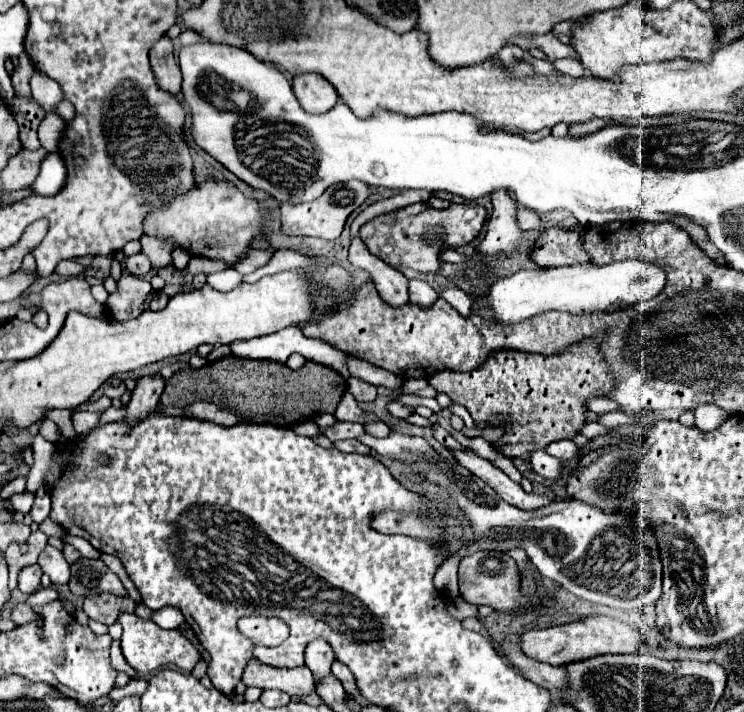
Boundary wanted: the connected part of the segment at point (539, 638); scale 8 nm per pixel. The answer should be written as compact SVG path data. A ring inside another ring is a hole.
M608 616L586 618L580 622L572 622L566 626L546 628L546 630L530 630L520 636L520 648L526 656L538 662L546 662L550 666L566 666L578 660L588 660L602 654L634 654L642 644L642 636L636 628L622 624Z

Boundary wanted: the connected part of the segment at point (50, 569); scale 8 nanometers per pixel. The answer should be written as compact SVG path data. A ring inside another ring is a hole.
M46 546L38 558L42 570L52 578L52 584L66 584L70 580L70 566L62 556L62 550Z

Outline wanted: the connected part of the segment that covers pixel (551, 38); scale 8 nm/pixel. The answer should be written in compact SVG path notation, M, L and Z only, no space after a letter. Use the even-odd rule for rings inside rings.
M552 32L546 36L518 36L518 40L510 40L514 46L522 46L524 50L530 48L540 48L548 60L558 60L558 58L578 58L574 48L568 44L562 44Z

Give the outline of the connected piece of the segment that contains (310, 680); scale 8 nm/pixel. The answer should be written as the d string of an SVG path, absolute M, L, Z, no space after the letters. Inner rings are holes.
M250 660L248 668L244 670L242 682L246 686L260 686L260 688L276 688L288 692L290 696L306 696L314 692L314 676L304 668L270 668L258 660Z

